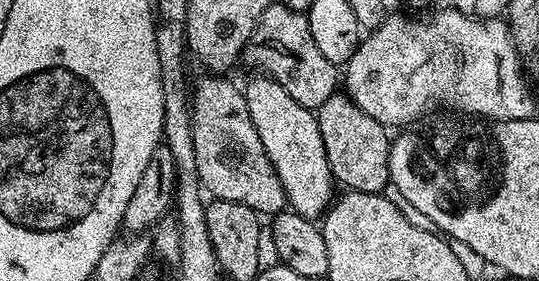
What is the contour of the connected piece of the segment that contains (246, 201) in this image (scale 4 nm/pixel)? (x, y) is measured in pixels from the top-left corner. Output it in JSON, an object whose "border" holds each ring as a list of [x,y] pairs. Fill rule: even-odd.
{"border":[[[228,77],[208,78],[212,79],[195,80],[190,91],[194,161],[198,161],[200,186],[212,199],[238,201],[264,217],[276,215],[285,210],[288,198],[270,157],[266,157],[262,137],[250,121],[243,90],[224,79]]]}

